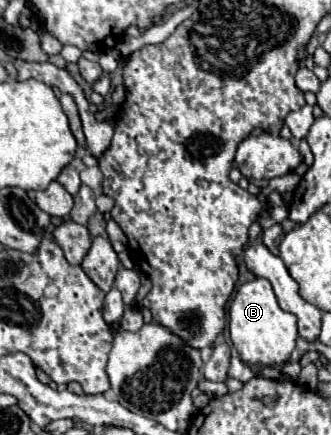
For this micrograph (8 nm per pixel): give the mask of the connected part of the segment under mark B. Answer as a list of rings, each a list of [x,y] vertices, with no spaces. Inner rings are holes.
[[[252,279],[236,291],[230,305],[230,339],[244,363],[252,367],[280,367],[290,359],[296,337],[296,315],[280,309],[268,279]]]

